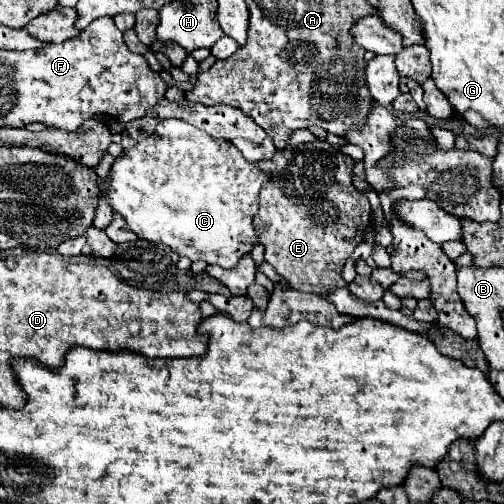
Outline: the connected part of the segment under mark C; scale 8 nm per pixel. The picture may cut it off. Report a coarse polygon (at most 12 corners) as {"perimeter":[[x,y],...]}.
{"perimeter":[[164,119],[102,197],[138,239],[230,269],[268,177]]}

